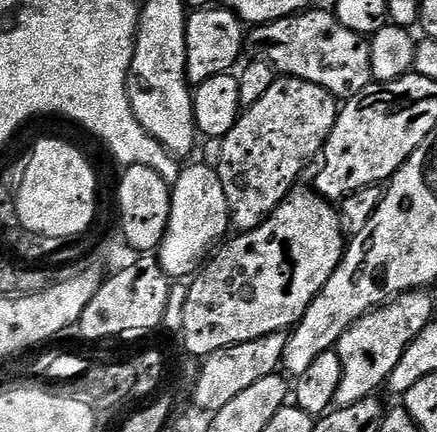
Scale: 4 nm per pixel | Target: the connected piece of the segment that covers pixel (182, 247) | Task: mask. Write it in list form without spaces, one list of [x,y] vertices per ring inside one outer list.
[[[212,165],[185,166],[171,185],[171,208],[167,228],[161,245],[155,251],[156,260],[166,276],[170,280],[185,277],[188,279],[206,261],[211,247],[218,241],[216,238],[230,222],[227,196],[223,196],[223,184],[216,169]]]

